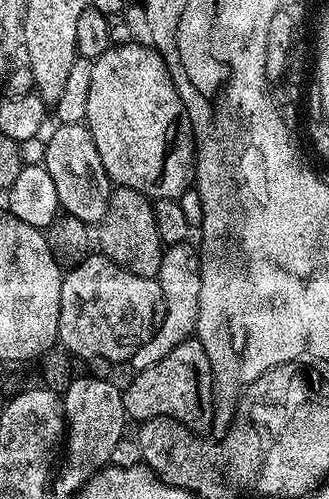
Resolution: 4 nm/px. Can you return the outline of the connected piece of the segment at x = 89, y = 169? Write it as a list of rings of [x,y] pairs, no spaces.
[[[87,122],[56,125],[52,136],[46,139],[43,165],[54,181],[63,214],[78,217],[78,221],[89,225],[104,220],[114,184],[102,165],[102,157],[98,157],[98,145],[94,145]]]

